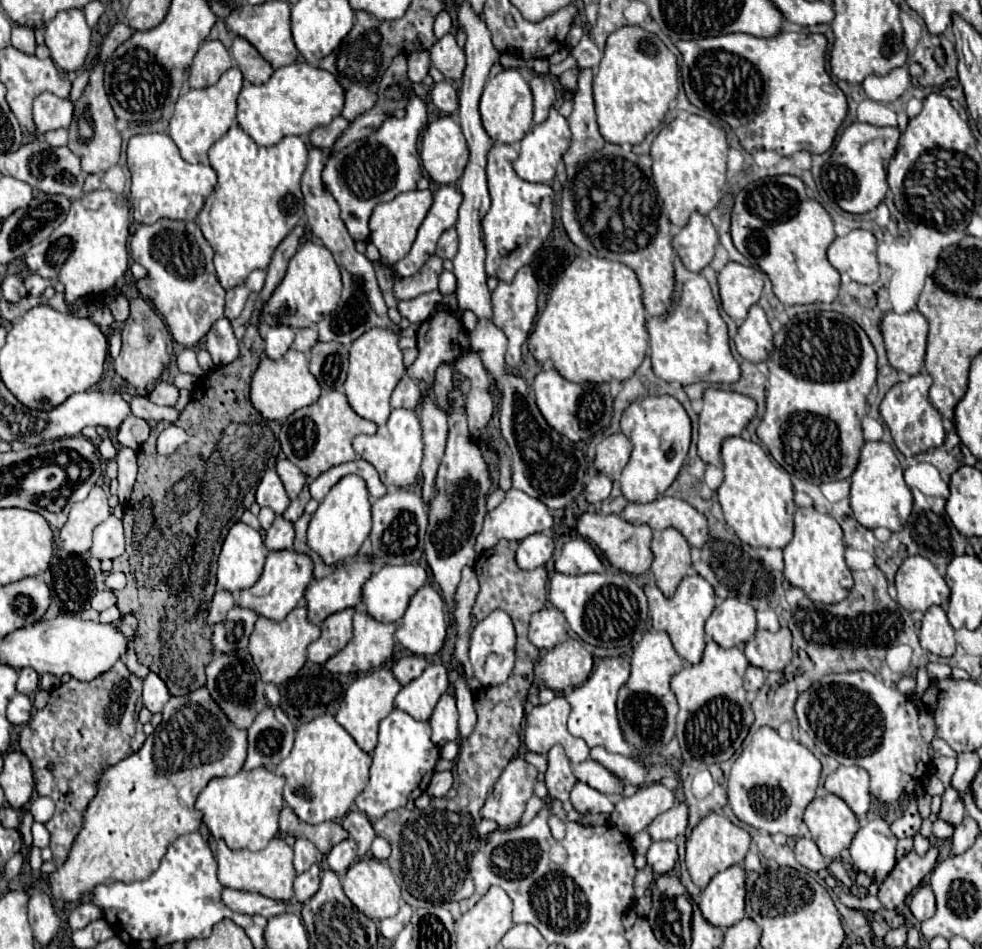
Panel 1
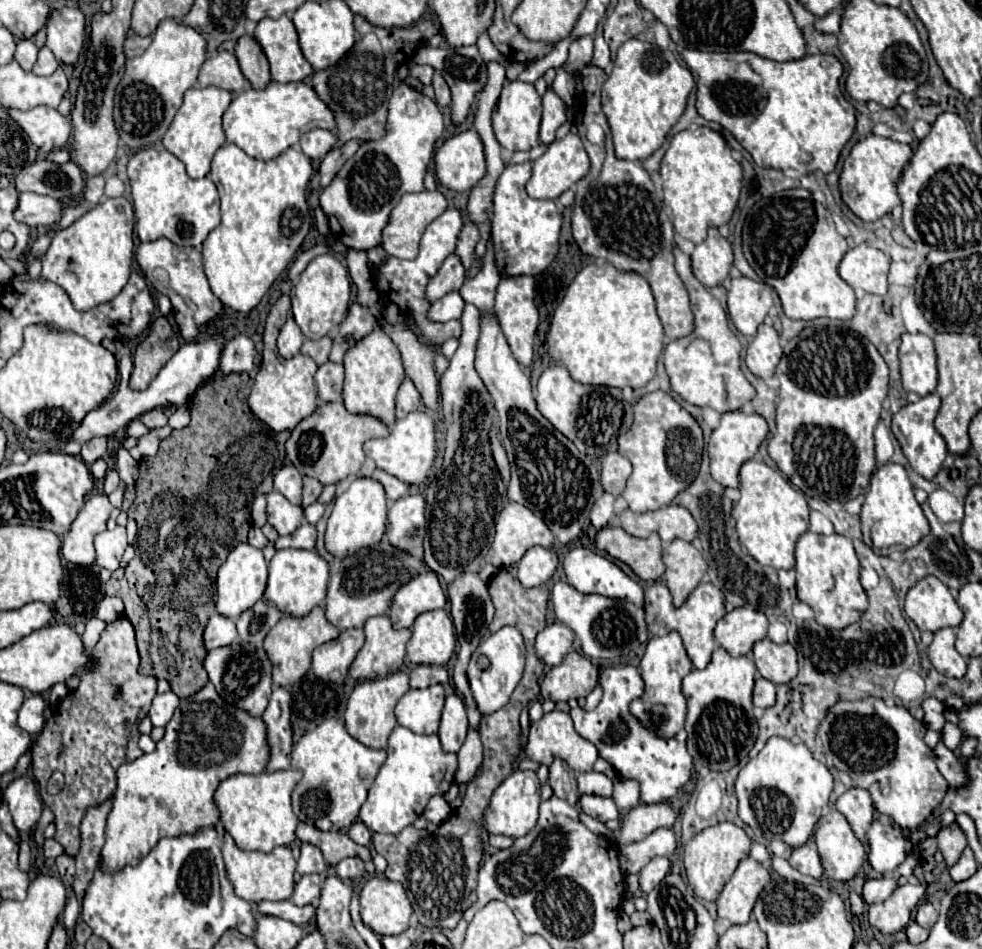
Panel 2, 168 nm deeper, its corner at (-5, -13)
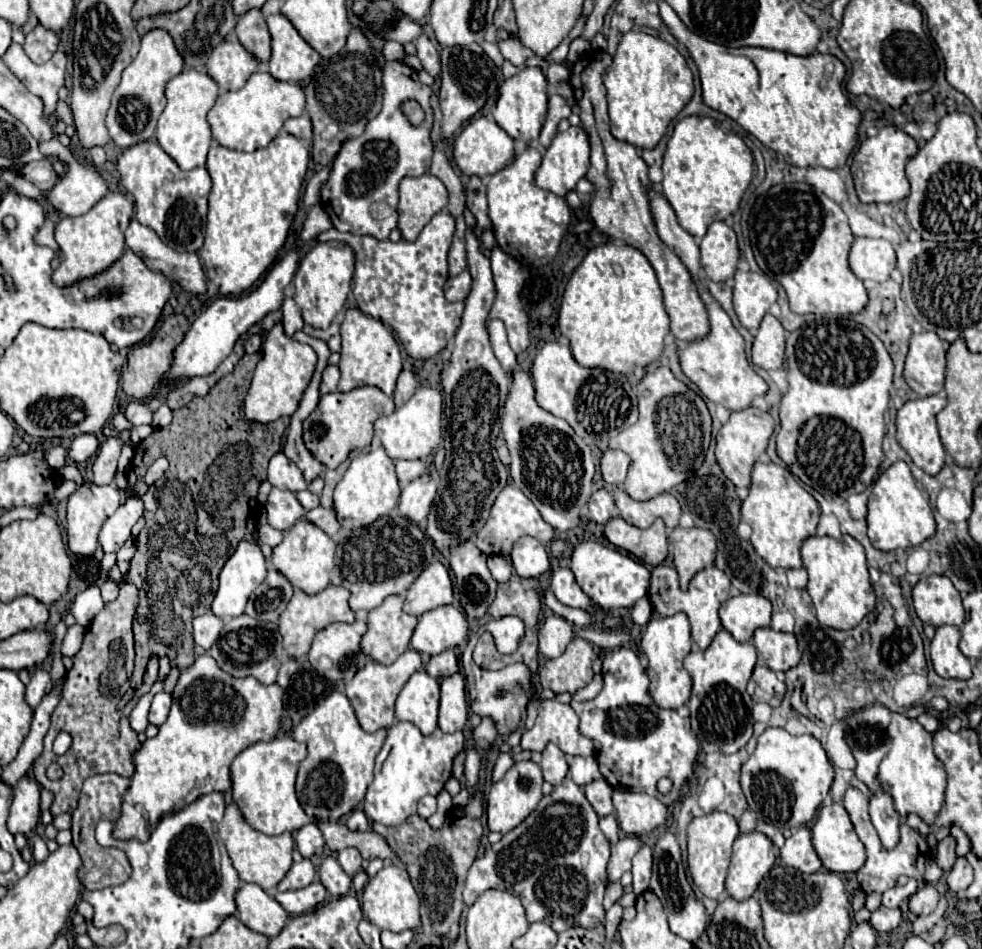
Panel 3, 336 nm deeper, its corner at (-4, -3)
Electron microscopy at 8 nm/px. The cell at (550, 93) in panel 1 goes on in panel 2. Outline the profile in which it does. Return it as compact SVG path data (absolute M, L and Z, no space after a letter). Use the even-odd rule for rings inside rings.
M549 69L543 76L548 84L546 94L542 96L542 124L540 124L540 140L544 144L554 140L554 134L558 130L558 126L562 126L566 122L566 114L564 114L564 102L556 96L556 92L552 90L552 83L556 76L556 69Z

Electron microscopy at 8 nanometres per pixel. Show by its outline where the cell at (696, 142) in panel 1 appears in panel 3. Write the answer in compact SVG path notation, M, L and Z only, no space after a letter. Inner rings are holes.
M687 116L675 124L663 156L663 194L673 206L679 224L703 238L709 224L737 212L751 182L753 154L737 134L723 132L713 118Z

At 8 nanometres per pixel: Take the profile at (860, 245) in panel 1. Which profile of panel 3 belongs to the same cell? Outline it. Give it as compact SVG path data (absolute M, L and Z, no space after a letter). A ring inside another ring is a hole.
M855 238L849 254L849 264L861 280L885 282L895 268L895 250L883 238Z

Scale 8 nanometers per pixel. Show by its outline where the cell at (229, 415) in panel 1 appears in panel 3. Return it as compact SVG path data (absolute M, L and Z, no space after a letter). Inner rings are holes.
M245 354L235 370L221 378L209 398L195 398L175 410L173 422L167 428L155 430L135 446L133 472L137 474L137 484L143 484L147 468L159 456L169 460L169 468L165 476L155 482L159 508L157 512L145 512L147 524L137 538L137 552L125 576L125 580L141 592L139 612L133 620L137 650L131 678L133 686L141 684L147 660L153 654L169 656L181 670L195 660L191 622L211 610L217 574L229 558L229 552L233 554L243 538L253 540L257 490L261 484L259 480L251 480L251 476L261 474L261 482L267 478L267 462L281 450L281 436L289 426L289 418L283 416L275 420L273 432L269 424L249 422L239 414L239 402L235 402L239 386L245 378L249 386L259 358L259 354Z

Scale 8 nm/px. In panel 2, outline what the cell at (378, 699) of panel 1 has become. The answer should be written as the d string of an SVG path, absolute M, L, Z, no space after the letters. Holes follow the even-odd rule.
M394 672L386 678L378 678L378 680L366 680L362 684L358 684L350 698L348 698L348 708L344 712L344 724L348 734L362 742L368 748L374 750L386 750L386 742L388 736L392 732L392 728L396 726L396 714L394 708L398 704L398 700L410 690L408 686L408 674L406 672Z

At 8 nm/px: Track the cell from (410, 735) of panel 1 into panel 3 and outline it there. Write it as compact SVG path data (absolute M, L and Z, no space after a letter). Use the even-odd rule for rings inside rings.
M397 722L377 754L373 784L367 788L363 812L371 822L399 826L417 812L417 802L431 794L437 796L451 778L451 762L465 746L463 732L445 734L439 728L431 736L423 736L411 722Z

